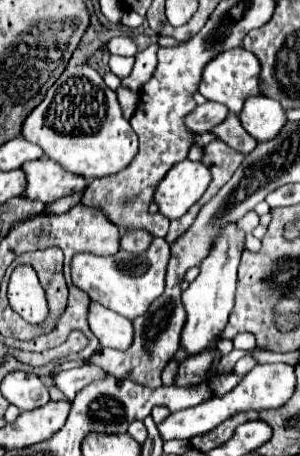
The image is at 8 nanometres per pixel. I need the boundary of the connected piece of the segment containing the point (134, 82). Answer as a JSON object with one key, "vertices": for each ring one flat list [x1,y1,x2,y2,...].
{"vertices":[[154,43,154,45,150,45,146,51,138,53,138,55,136,55,134,69,132,69,132,73,130,73,128,77,122,79,122,85,140,91,140,87,152,77,154,63,156,63,156,51,158,51,158,45]]}

